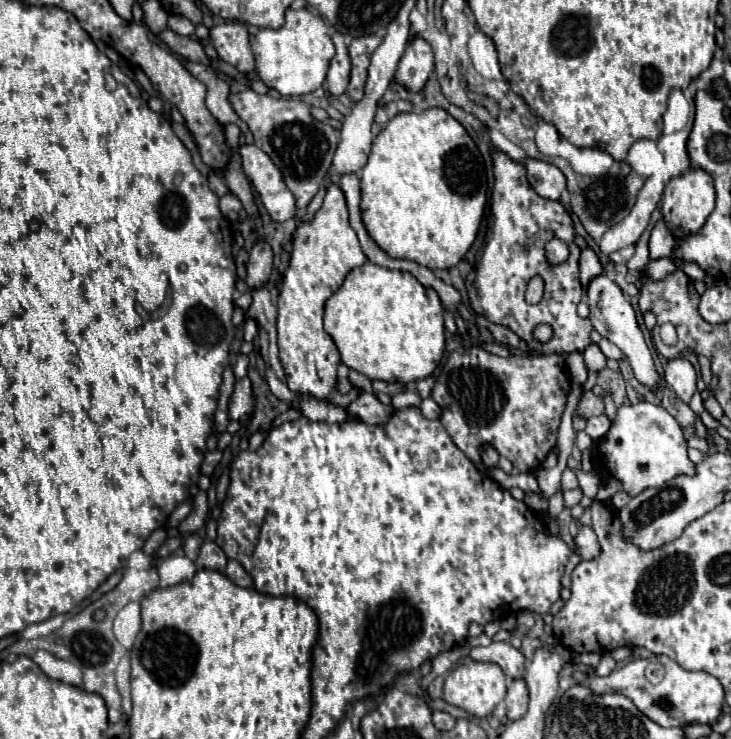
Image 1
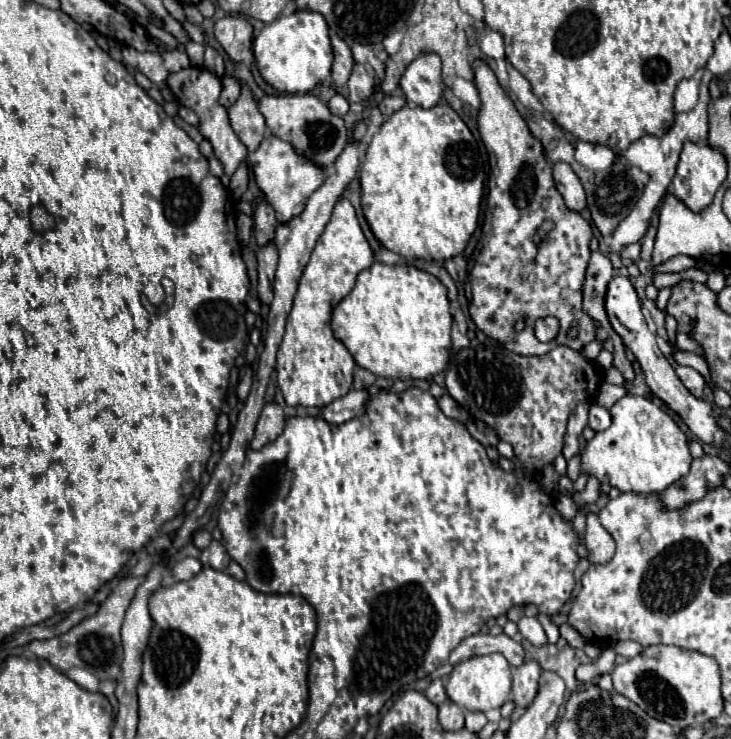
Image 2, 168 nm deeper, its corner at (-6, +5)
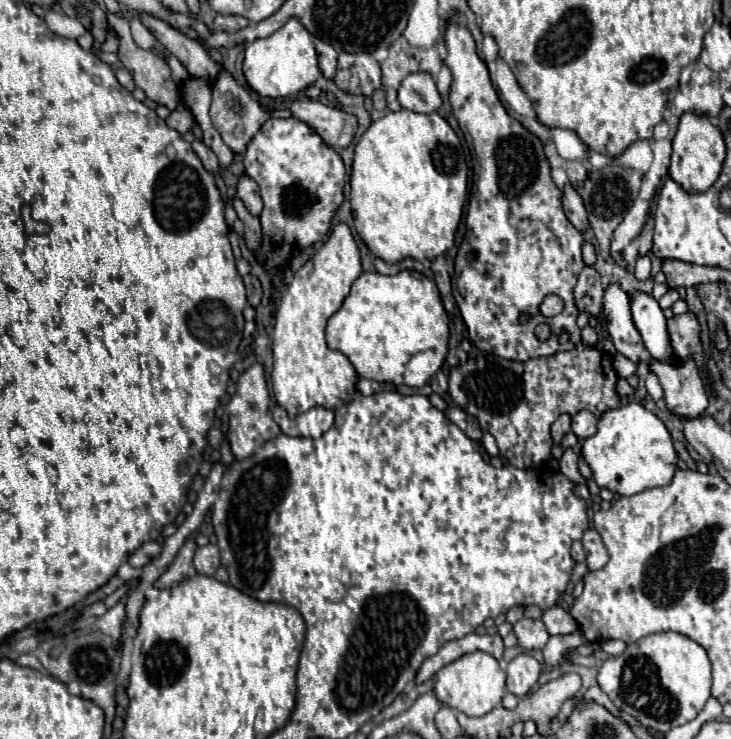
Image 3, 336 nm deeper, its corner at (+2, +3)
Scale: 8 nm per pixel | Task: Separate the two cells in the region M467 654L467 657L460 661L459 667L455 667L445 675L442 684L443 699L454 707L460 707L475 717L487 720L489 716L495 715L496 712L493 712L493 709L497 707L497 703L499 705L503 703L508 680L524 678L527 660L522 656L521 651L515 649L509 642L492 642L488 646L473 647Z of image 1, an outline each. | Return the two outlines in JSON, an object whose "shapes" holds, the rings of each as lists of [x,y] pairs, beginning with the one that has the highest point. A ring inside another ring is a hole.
{"shapes":[[[[492,642],[488,646],[473,647],[467,654],[472,660],[499,665],[508,680],[524,678],[526,673],[527,660],[509,642]]],[[[466,657],[460,661],[459,667],[455,667],[444,677],[442,684],[443,699],[454,707],[460,707],[465,712],[487,720],[489,716],[495,715],[493,709],[497,703],[501,705],[506,696],[508,679],[503,670],[495,663],[483,663]]]]}

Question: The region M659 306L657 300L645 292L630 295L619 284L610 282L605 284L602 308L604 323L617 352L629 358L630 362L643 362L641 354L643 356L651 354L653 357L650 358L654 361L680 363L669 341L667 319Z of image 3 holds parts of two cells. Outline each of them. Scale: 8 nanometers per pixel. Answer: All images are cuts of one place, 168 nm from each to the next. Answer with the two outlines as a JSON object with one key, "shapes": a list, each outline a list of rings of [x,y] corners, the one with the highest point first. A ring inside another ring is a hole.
{"shapes":[[[[607,282],[604,289],[602,315],[606,329],[618,353],[630,362],[640,363],[645,356],[645,345],[631,312],[630,294],[619,284]]],[[[637,292],[630,295],[630,302],[633,323],[642,336],[645,354],[651,354],[654,361],[680,363],[669,341],[667,319],[657,300],[645,292]]]]}

